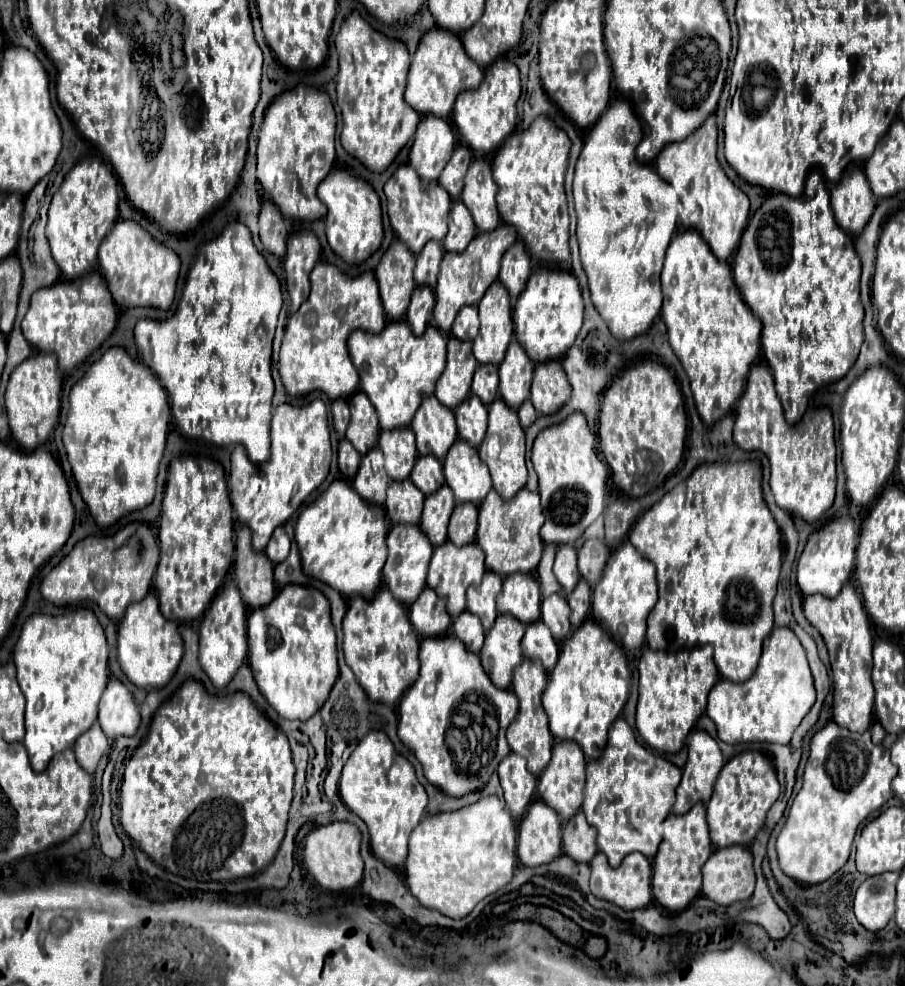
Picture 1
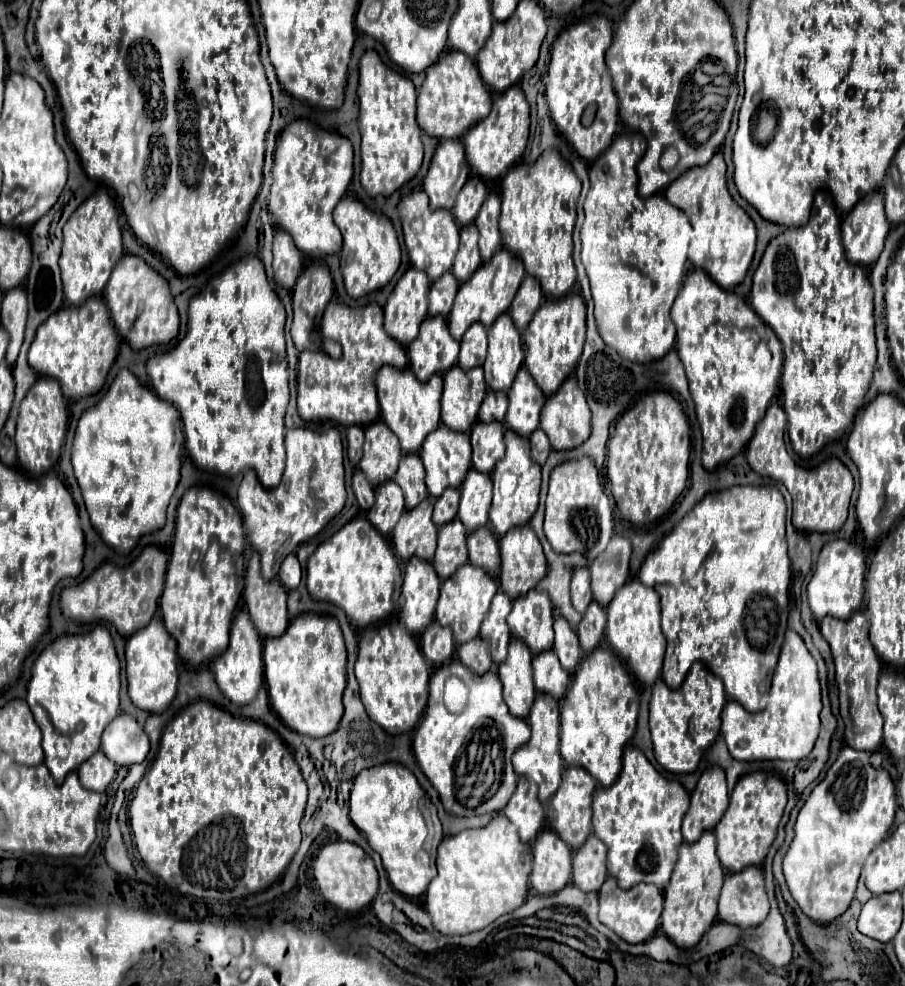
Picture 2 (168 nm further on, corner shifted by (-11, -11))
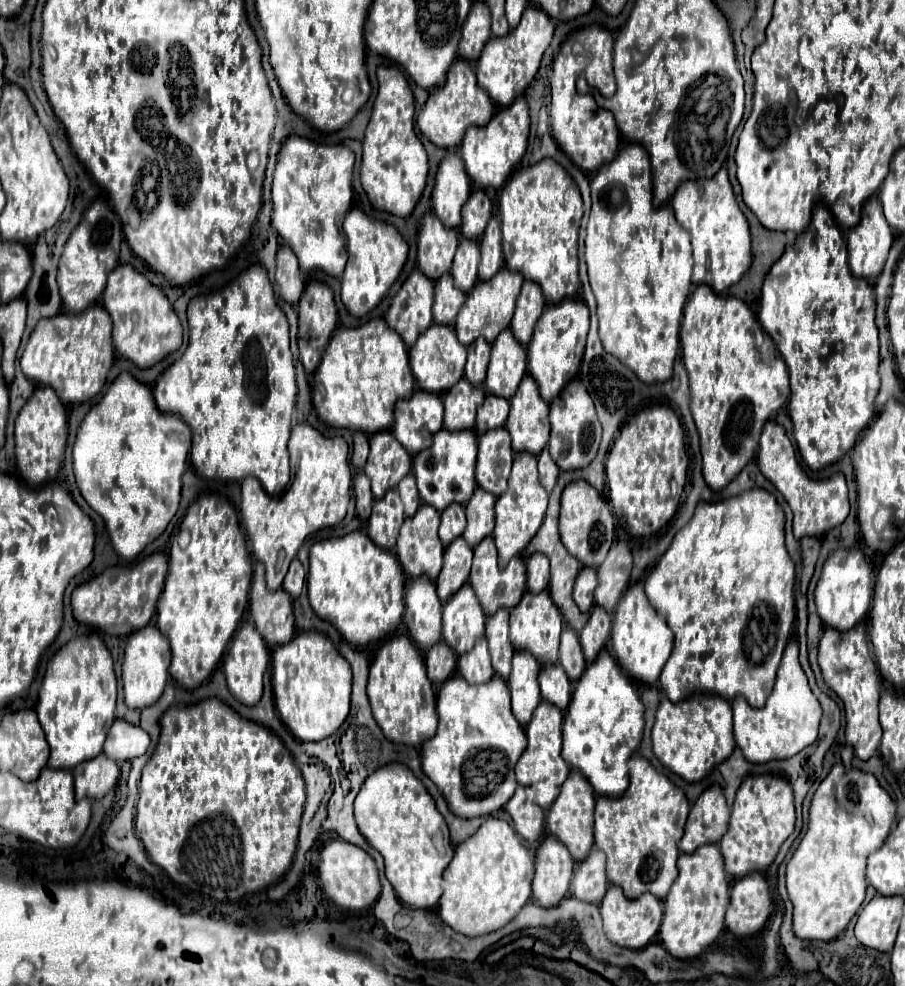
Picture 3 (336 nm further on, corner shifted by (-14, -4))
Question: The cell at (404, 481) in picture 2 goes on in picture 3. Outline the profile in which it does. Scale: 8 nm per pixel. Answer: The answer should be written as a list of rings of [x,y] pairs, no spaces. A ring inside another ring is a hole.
[[[407,473],[399,485],[397,485],[397,491],[401,495],[401,501],[403,501],[403,507],[405,507],[405,515],[411,517],[417,507],[421,505],[421,497],[419,497],[419,489],[415,485],[415,475],[413,473]]]

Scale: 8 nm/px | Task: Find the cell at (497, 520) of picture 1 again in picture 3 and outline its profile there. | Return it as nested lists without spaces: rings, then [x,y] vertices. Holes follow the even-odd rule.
[[[531,553],[525,559],[527,567],[527,589],[531,593],[539,593],[549,585],[549,561],[541,553]]]

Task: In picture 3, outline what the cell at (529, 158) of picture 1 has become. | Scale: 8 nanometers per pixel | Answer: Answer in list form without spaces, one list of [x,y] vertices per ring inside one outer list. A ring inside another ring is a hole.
[[[545,157],[537,165],[529,169],[519,169],[511,175],[511,181],[501,191],[499,197],[499,215],[501,215],[501,231],[503,231],[503,253],[505,267],[521,273],[525,279],[531,279],[541,285],[543,295],[549,303],[559,303],[567,297],[573,297],[579,289],[579,273],[577,273],[577,233],[579,221],[583,215],[583,203],[579,187],[573,177],[551,157]]]

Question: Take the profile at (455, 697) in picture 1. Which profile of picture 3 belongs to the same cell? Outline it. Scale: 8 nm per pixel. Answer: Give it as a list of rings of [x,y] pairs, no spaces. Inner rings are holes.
[[[455,673],[451,681],[443,681],[443,685],[439,685],[437,717],[439,725],[435,735],[421,745],[421,763],[425,775],[437,785],[447,799],[449,809],[459,817],[479,817],[499,811],[517,789],[513,769],[527,745],[525,729],[511,711],[511,691],[507,689],[507,683],[495,675],[483,685],[471,685],[459,673]]]

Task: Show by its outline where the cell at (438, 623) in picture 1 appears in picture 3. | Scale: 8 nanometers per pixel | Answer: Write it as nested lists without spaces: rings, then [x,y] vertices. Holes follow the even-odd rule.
[[[439,641],[439,645],[433,645],[433,649],[427,649],[425,665],[431,681],[441,685],[445,679],[449,679],[455,673],[457,655],[445,641]]]

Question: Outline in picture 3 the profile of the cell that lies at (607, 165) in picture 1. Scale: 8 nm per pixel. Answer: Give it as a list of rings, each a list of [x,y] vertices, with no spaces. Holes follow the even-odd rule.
[[[629,143],[611,165],[593,175],[591,199],[585,261],[597,299],[599,339],[607,353],[633,369],[641,381],[667,381],[679,353],[683,305],[691,293],[689,233],[675,221],[669,205],[653,207],[651,163],[643,145]]]

